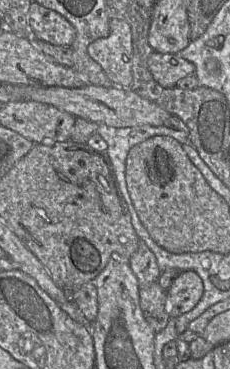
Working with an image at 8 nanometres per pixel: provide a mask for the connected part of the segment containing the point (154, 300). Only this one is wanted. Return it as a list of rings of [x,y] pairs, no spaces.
[[[158,281],[140,286],[140,307],[143,315],[154,332],[162,331],[171,319],[166,311],[167,290]]]

